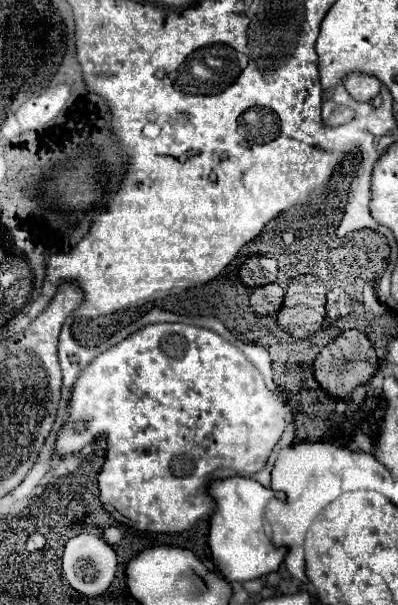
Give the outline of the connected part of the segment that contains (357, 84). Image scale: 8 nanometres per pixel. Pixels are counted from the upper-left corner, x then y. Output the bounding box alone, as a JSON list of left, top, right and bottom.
[342,75,382,103]

